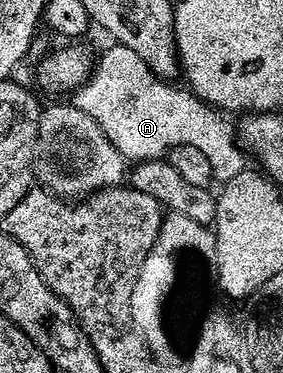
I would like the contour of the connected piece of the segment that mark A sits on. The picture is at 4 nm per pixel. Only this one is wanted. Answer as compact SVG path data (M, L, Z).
M114 45L112 49L99 58L89 81L72 91L71 104L75 108L87 112L87 116L91 116L91 120L95 120L101 125L107 140L111 140L111 144L115 144L115 148L125 159L164 159L169 151L174 150L176 146L194 146L199 148L199 152L203 152L203 156L207 156L207 160L211 160L213 177L218 183L224 184L227 180L239 176L239 172L246 170L246 151L243 149L238 135L237 138L233 135L233 130L229 127L228 120L225 119L228 117L222 116L208 102L203 102L195 97L192 90L188 88L180 90L179 87L173 86L177 84L170 84L168 81L158 78L156 74L152 74L147 68L147 64L143 64L143 60L139 60L139 56L135 56L135 52L131 52L131 48Z

